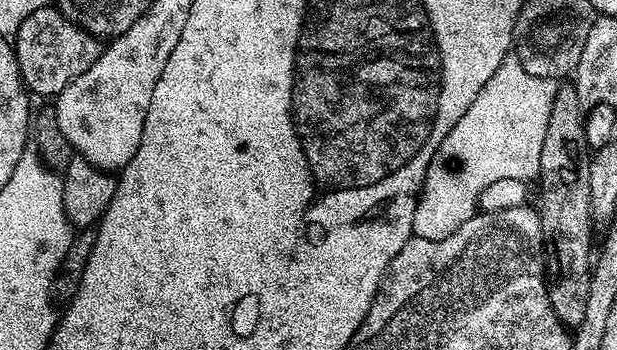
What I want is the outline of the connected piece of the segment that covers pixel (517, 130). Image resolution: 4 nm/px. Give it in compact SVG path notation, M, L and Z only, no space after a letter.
M510 56L495 68L495 76L483 84L483 92L471 100L471 108L463 112L459 124L447 132L443 144L439 144L437 155L425 173L425 183L421 185L421 194L417 197L414 235L423 240L443 240L443 236L451 236L455 228L467 224L473 215L478 213L477 201L488 186L496 182L505 182L510 178L513 182L521 182L524 178L536 179L540 175L539 151L543 149L543 136L547 136L547 120L551 116L551 104L555 100L558 83L544 78L541 74L532 74L520 57Z

